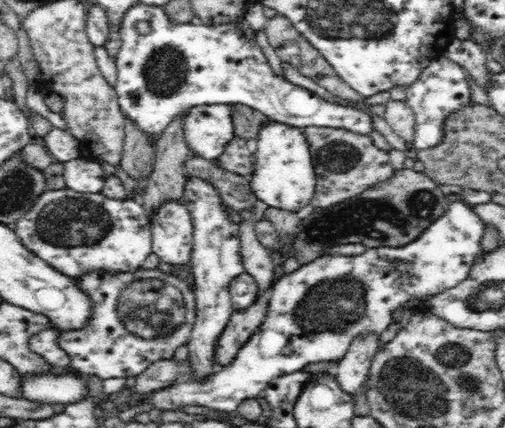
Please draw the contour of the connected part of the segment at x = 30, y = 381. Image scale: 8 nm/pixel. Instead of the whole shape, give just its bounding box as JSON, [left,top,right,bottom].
[20,374,87,404]

